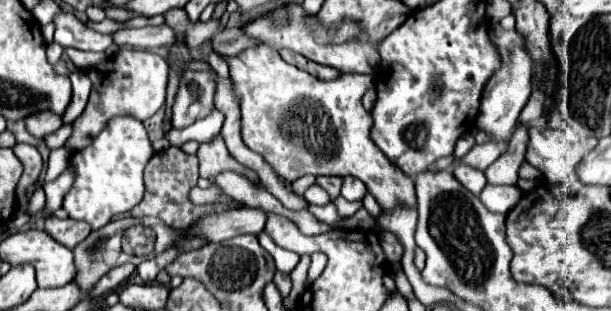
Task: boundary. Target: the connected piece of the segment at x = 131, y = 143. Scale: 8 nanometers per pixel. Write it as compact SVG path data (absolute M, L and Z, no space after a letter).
M132 115L114 117L92 145L74 153L74 185L64 197L62 209L78 221L86 221L92 231L106 225L114 215L132 211L144 199L144 169L154 149L142 121Z

